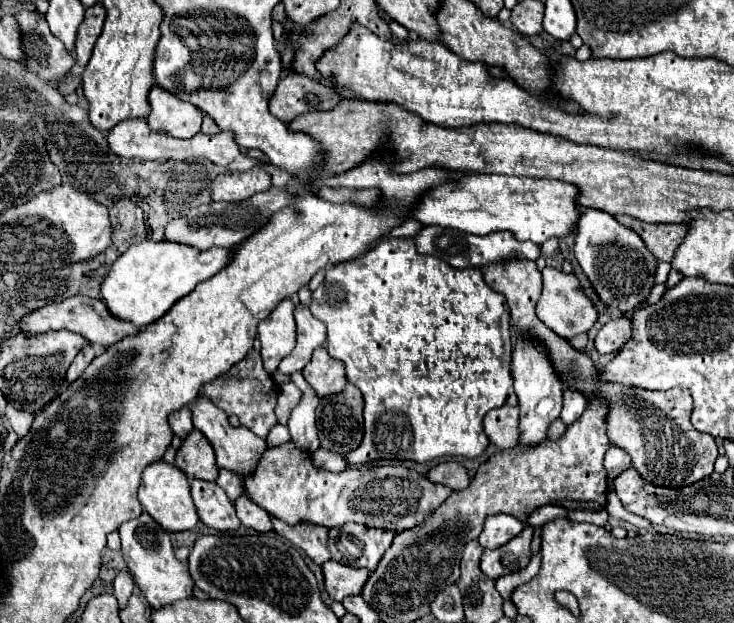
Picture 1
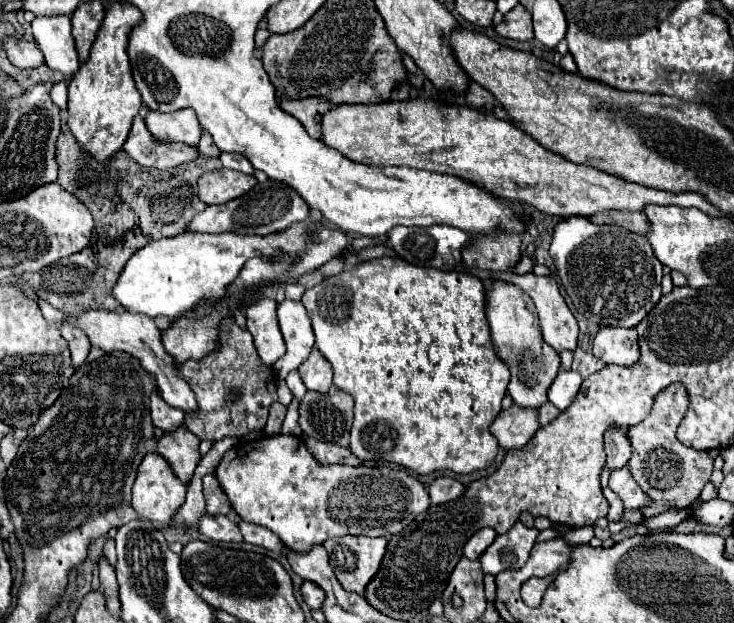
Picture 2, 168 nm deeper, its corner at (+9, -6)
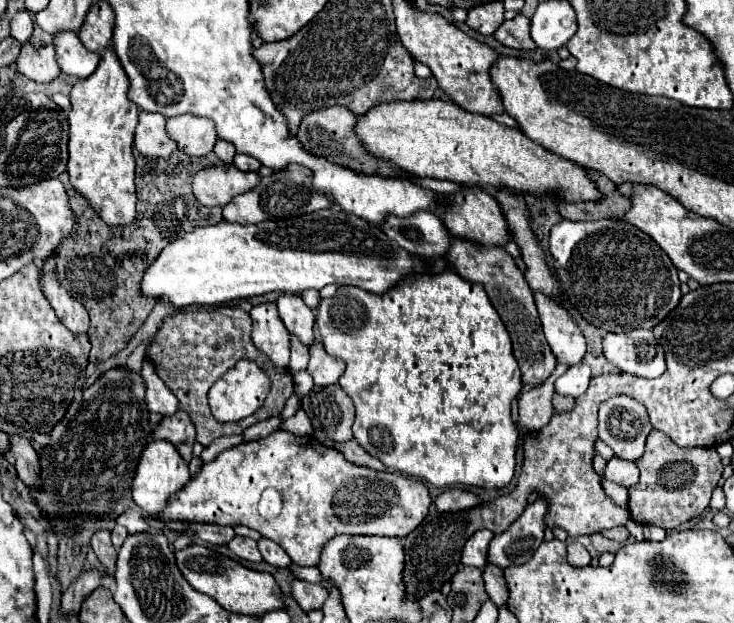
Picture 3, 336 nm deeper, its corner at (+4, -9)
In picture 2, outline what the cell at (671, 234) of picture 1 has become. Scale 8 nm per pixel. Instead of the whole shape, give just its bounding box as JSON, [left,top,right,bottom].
[588,212,650,234]

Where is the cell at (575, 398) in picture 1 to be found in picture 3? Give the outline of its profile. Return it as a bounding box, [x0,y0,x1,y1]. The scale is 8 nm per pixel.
[555,363,591,399]

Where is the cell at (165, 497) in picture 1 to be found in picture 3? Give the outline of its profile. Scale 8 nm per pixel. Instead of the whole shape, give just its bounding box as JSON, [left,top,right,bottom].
[133,441,191,517]

